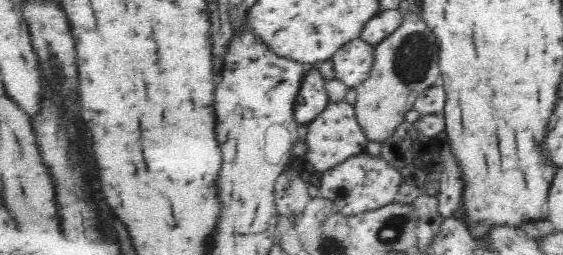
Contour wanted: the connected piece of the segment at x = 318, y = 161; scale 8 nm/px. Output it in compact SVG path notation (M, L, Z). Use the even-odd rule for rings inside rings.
M351 99L338 100L336 103L330 102L326 109L306 126L306 133L304 141L308 151L303 158L312 164L318 174L348 160L350 156L360 154L360 150L371 147L370 140L366 138L366 134L356 120Z

